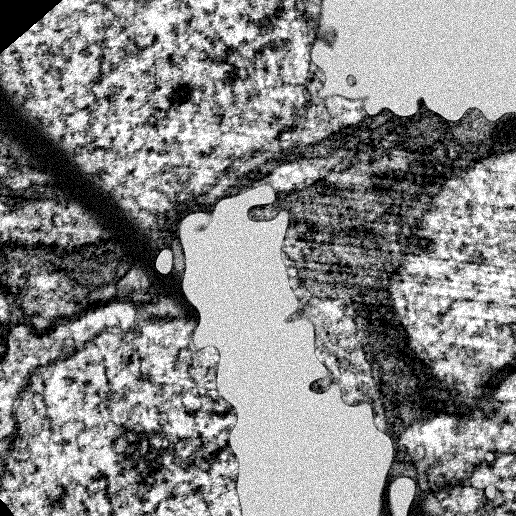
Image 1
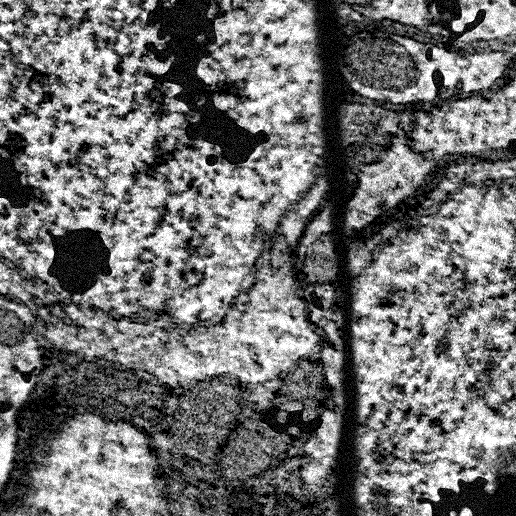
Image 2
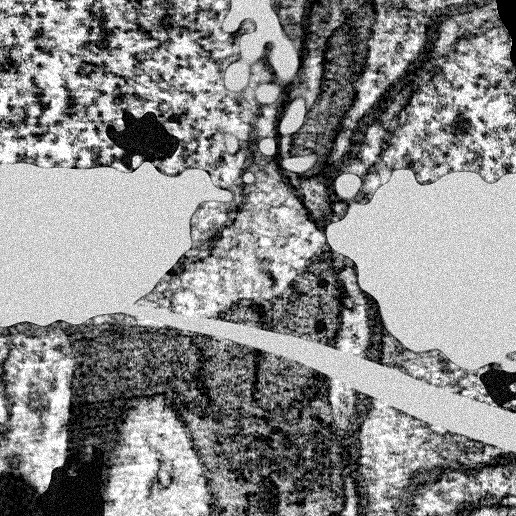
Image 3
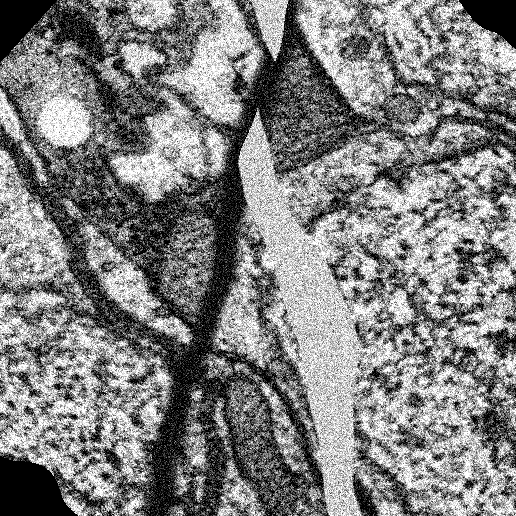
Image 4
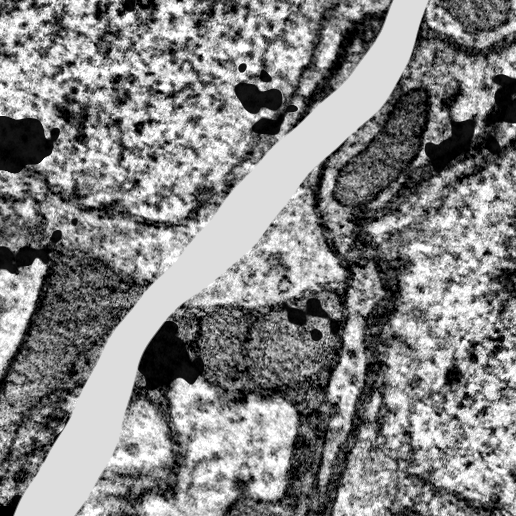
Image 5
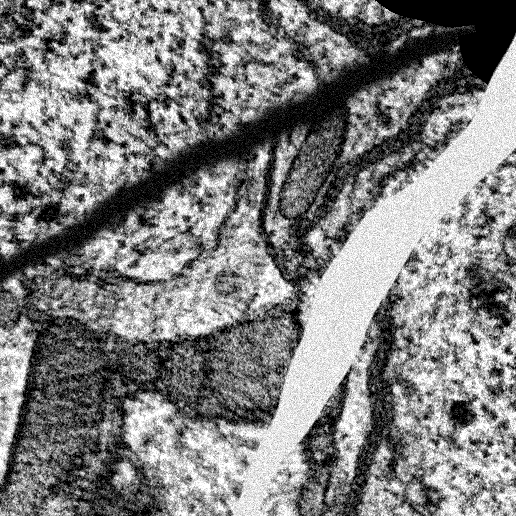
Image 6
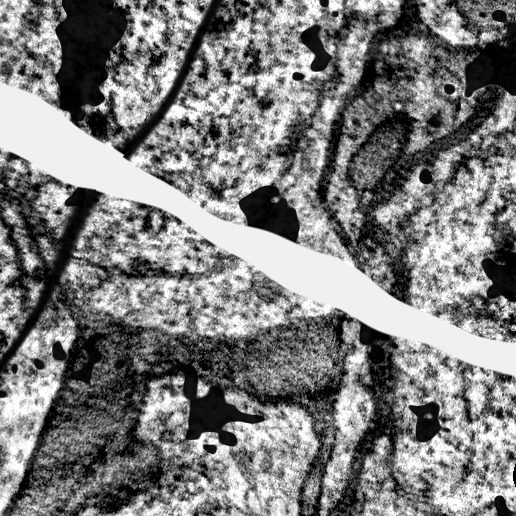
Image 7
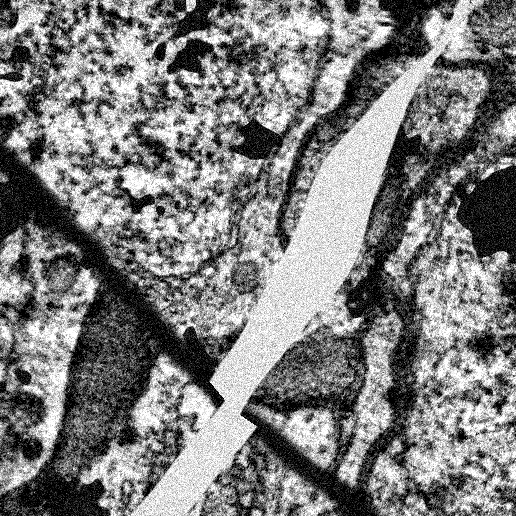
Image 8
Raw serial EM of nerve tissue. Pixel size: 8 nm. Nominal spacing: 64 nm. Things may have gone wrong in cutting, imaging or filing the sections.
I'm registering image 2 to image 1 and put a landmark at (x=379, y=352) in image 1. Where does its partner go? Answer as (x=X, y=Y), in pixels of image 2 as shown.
(x=119, y=381)

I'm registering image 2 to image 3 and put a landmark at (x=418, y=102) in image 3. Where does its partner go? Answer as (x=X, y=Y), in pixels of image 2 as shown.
(x=407, y=238)

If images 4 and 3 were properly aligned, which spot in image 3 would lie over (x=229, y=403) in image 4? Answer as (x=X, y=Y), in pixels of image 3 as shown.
(x=326, y=152)

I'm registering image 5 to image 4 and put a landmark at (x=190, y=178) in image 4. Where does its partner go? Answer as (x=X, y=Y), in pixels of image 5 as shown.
(x=233, y=417)

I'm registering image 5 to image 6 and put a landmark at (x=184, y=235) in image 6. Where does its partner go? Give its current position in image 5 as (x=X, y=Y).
(x=185, y=173)

